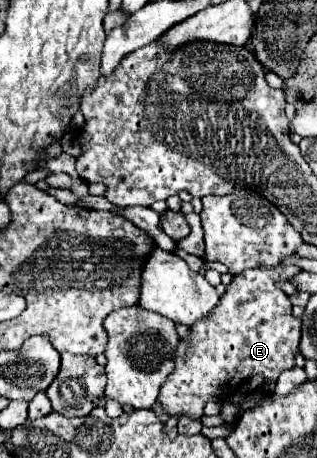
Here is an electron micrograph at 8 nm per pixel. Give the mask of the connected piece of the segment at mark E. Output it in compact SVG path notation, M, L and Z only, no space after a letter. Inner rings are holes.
M282 263L274 269L248 269L232 279L218 307L190 329L190 341L180 341L174 353L176 369L158 395L168 415L200 419L204 415L204 403L210 397L220 397L224 385L236 387L258 373L262 373L264 379L276 381L284 369L294 367L294 355L300 343L300 321L292 317L292 303L276 283L300 271L298 265Z

